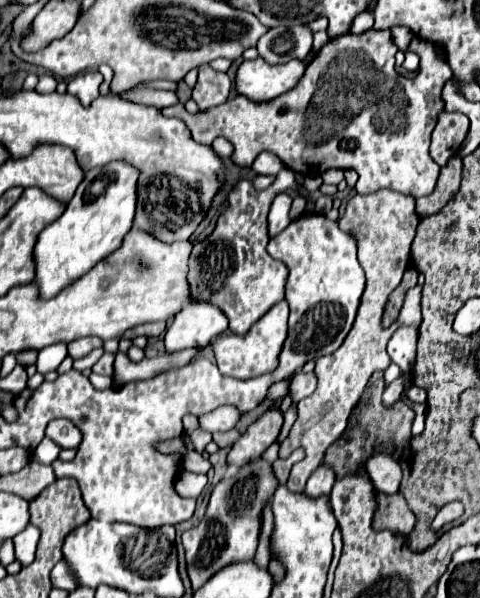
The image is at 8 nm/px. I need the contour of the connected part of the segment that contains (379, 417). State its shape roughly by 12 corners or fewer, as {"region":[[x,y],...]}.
{"region":[[376,371],[346,431],[326,451],[336,479],[358,473],[368,447],[410,443],[412,409],[382,405]]}

